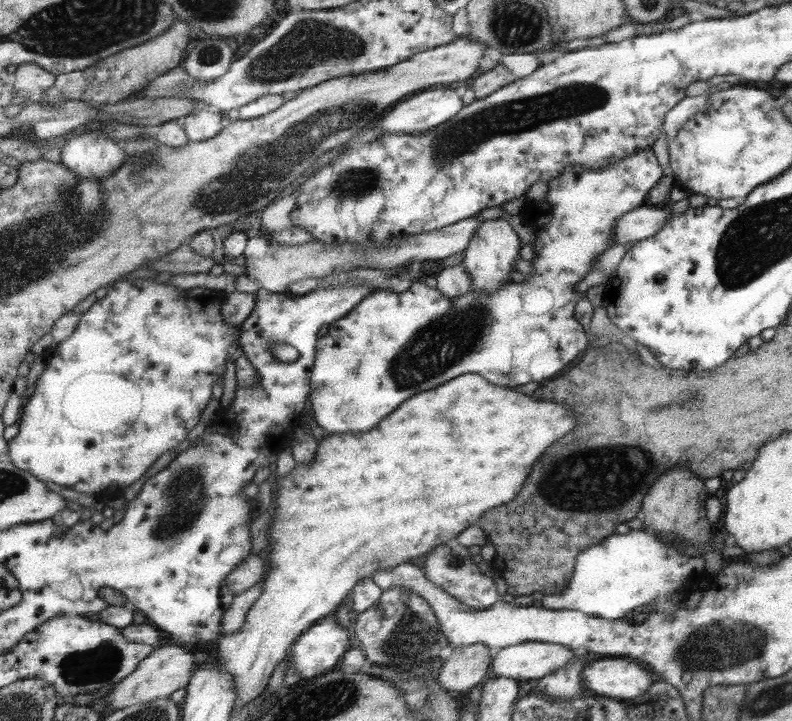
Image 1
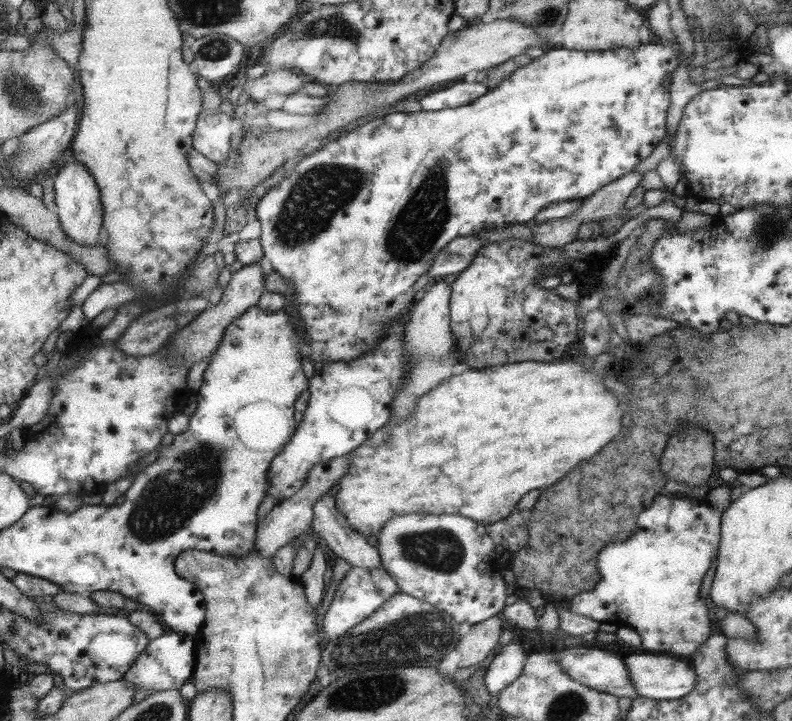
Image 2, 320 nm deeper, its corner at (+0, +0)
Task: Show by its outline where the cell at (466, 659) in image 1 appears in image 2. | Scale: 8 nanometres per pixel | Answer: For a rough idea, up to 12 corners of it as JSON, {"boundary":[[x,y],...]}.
{"boundary":[[493,615],[460,637],[458,668],[481,662],[503,627]]}

